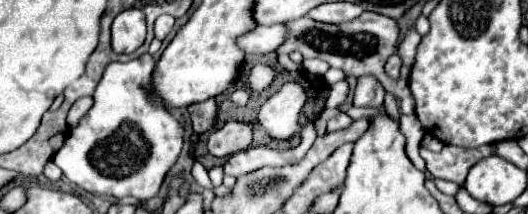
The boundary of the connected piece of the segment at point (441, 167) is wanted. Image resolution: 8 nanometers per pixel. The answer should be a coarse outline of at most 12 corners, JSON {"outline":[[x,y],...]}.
{"outline":[[490,146],[420,150],[434,178],[462,184]]}

